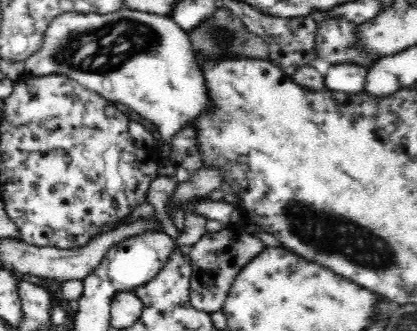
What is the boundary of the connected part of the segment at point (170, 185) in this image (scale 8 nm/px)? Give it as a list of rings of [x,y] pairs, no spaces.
[[[160,175],[149,185],[147,190],[147,201],[153,205],[155,217],[161,221],[163,232],[169,234],[173,239],[177,239],[180,233],[177,231],[169,213],[165,212],[165,205],[174,194],[179,182],[175,176]]]

